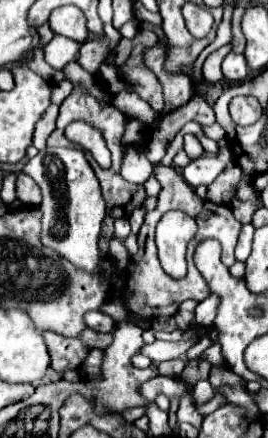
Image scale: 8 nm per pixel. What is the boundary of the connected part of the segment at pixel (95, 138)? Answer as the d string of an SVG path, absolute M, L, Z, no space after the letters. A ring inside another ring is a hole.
M77 120L65 128L65 136L71 142L77 142L81 148L89 150L101 168L111 166L111 158L109 158L109 150L107 150L103 134L95 126L85 124L83 120Z

